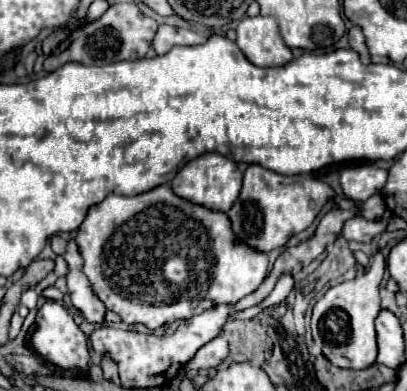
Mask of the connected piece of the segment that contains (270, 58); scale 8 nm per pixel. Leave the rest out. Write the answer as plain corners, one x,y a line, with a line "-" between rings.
273,16
243,18
237,26
235,42
255,66
283,66
293,58

